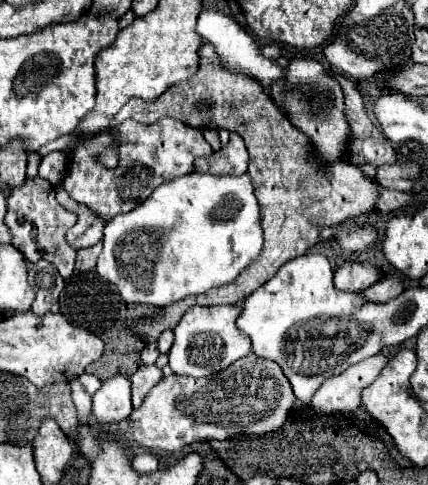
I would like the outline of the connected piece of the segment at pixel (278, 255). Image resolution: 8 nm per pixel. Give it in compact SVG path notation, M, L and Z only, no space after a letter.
M207 42L201 44L199 58L199 70L189 80L177 82L175 86L165 90L165 94L161 94L161 98L157 98L155 104L127 104L127 108L123 108L123 112L115 120L121 122L127 118L135 118L139 122L147 122L147 114L151 114L155 120L165 116L177 118L197 130L209 128L215 132L237 132L249 150L247 172L253 178L255 194L261 202L261 224L265 232L265 244L259 258L253 260L237 276L237 282L231 282L229 286L217 290L209 290L209 294L185 298L185 302L167 306L159 314L133 322L133 334L149 344L157 342L163 330L173 330L191 306L243 304L245 298L253 294L253 290L257 290L269 278L273 278L275 272L287 260L303 256L307 248L311 248L319 240L319 232L325 226L335 226L345 222L347 218L355 218L359 214L375 210L375 200L379 194L377 182L365 178L359 166L347 162L333 162L329 168L321 168L315 160L311 160L315 150L309 138L305 138L305 134L301 134L285 118L285 114L275 106L275 102L265 94L265 90L259 84L253 84L251 78L245 80L241 76L227 74L227 70L217 62L213 46L209 46Z

